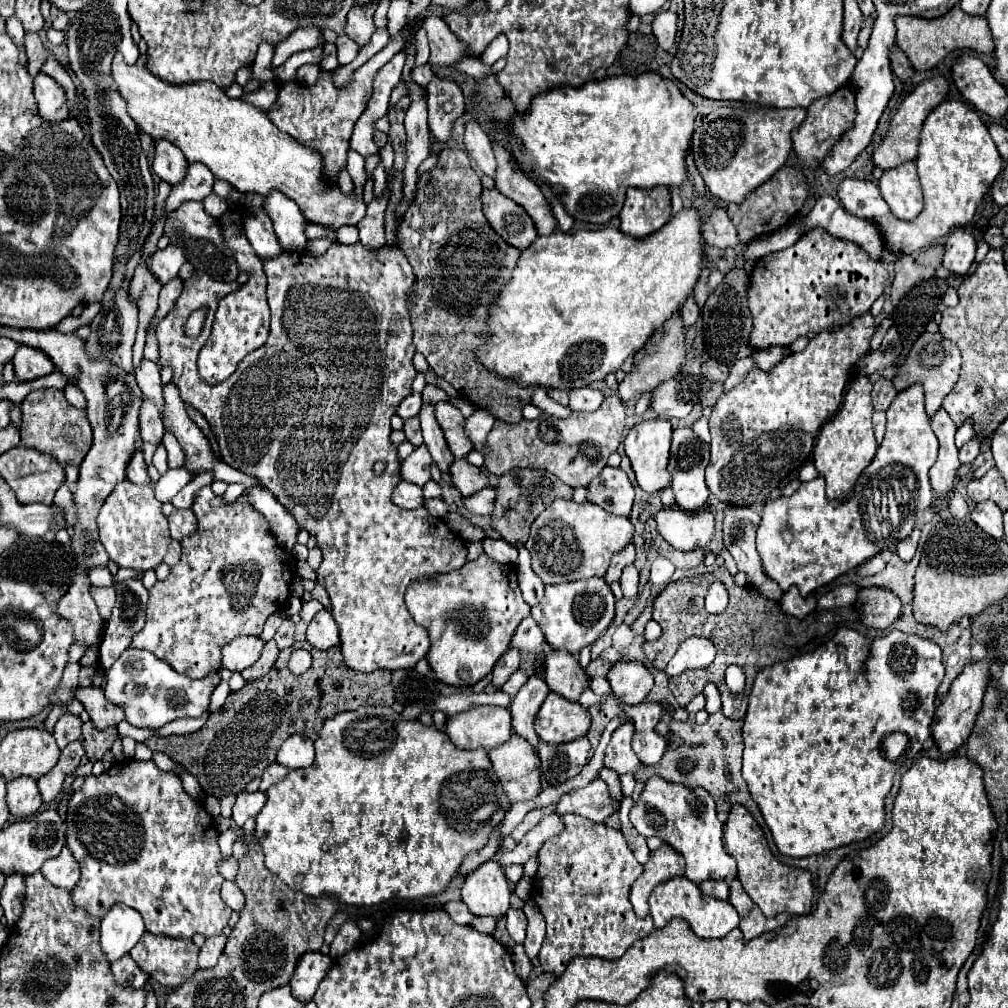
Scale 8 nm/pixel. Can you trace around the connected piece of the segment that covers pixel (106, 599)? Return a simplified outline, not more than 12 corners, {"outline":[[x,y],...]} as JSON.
{"outline":[[91,588],[103,620],[115,606],[115,588]]}

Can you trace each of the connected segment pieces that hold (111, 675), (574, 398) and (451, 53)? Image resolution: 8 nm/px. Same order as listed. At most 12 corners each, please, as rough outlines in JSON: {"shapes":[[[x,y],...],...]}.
{"shapes":[[[127,648],[105,696],[133,726],[201,716],[219,674],[191,680]],[[591,386],[569,392],[569,408],[593,412],[603,394]],[[443,18],[423,22],[429,62],[447,68],[467,58],[467,46]]]}

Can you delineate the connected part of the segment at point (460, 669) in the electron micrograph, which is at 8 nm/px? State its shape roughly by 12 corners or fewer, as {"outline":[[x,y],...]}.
{"outline":[[487,554],[405,592],[437,680],[473,686],[531,612]]}

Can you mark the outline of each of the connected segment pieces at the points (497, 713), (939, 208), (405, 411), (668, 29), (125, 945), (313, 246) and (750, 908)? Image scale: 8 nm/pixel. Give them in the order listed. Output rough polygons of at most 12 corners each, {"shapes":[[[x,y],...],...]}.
{"shapes":[[[471,706],[447,716],[457,748],[493,748],[509,740],[511,712]],[[959,100],[927,116],[915,164],[925,208],[893,218],[875,182],[847,178],[843,208],[885,246],[919,252],[971,222],[1003,160]],[[409,394],[397,408],[403,420],[417,416],[421,396]],[[659,12],[651,26],[663,50],[675,44],[677,14]],[[123,904],[101,920],[101,948],[109,962],[129,954],[143,918]],[[327,238],[307,242],[311,254],[323,254],[333,240]],[[731,882],[729,902],[741,916],[747,940],[783,926],[791,914],[767,918],[745,894]]]}

